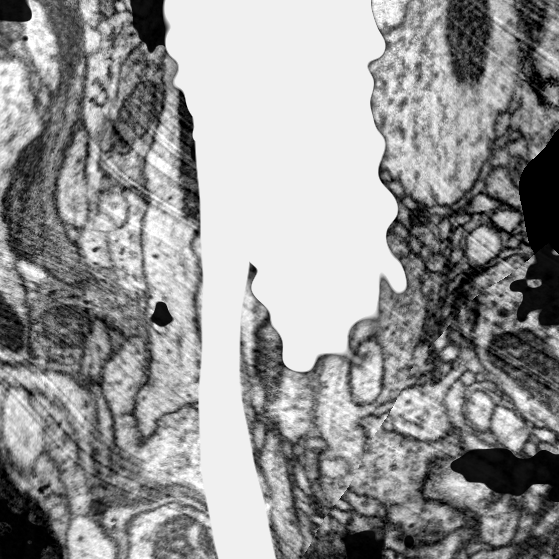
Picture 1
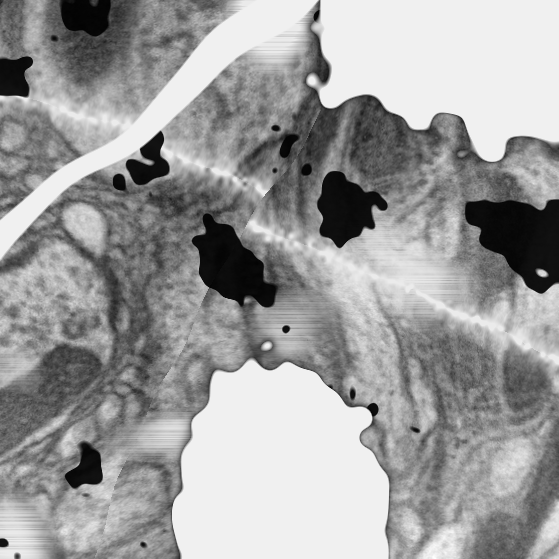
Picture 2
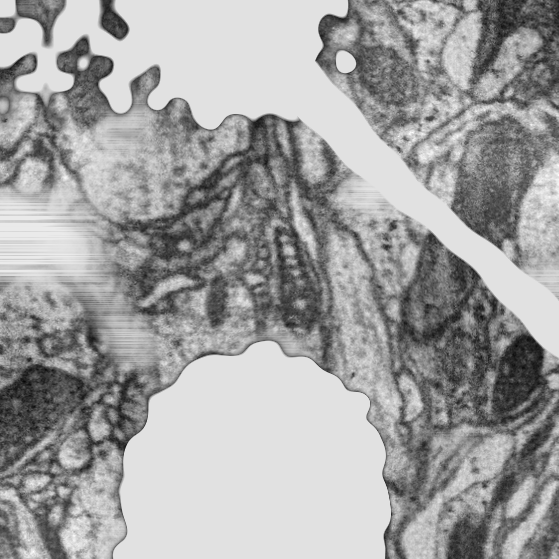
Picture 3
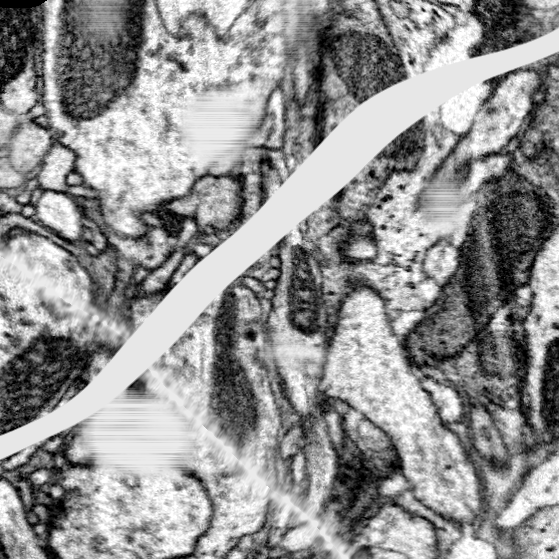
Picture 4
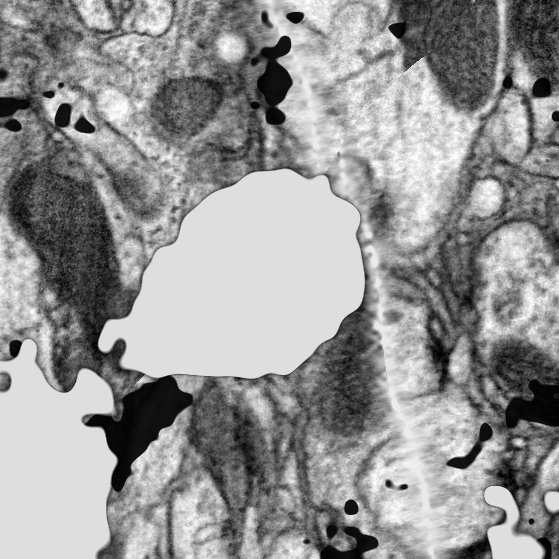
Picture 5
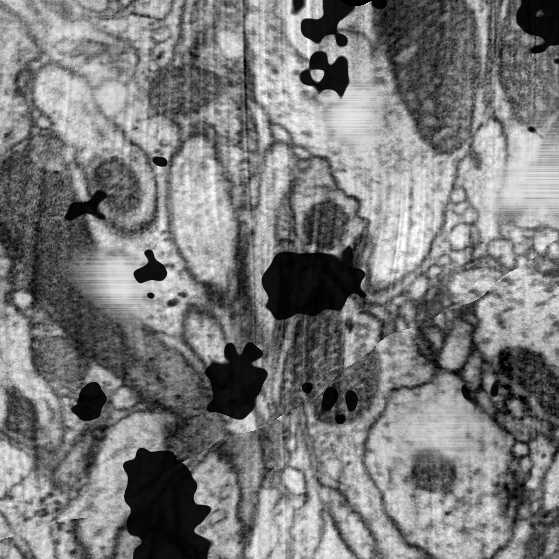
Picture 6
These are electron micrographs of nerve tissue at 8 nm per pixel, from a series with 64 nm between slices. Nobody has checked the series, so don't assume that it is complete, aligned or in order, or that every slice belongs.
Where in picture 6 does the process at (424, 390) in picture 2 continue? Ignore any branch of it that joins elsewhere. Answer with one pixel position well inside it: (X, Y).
(128, 397)

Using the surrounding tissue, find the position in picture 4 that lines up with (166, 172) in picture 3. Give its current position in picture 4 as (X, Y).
(172, 152)

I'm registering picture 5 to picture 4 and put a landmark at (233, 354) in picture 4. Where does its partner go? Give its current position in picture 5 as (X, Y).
(357, 327)

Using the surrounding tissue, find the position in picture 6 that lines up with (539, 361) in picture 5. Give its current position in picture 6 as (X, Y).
(541, 358)

